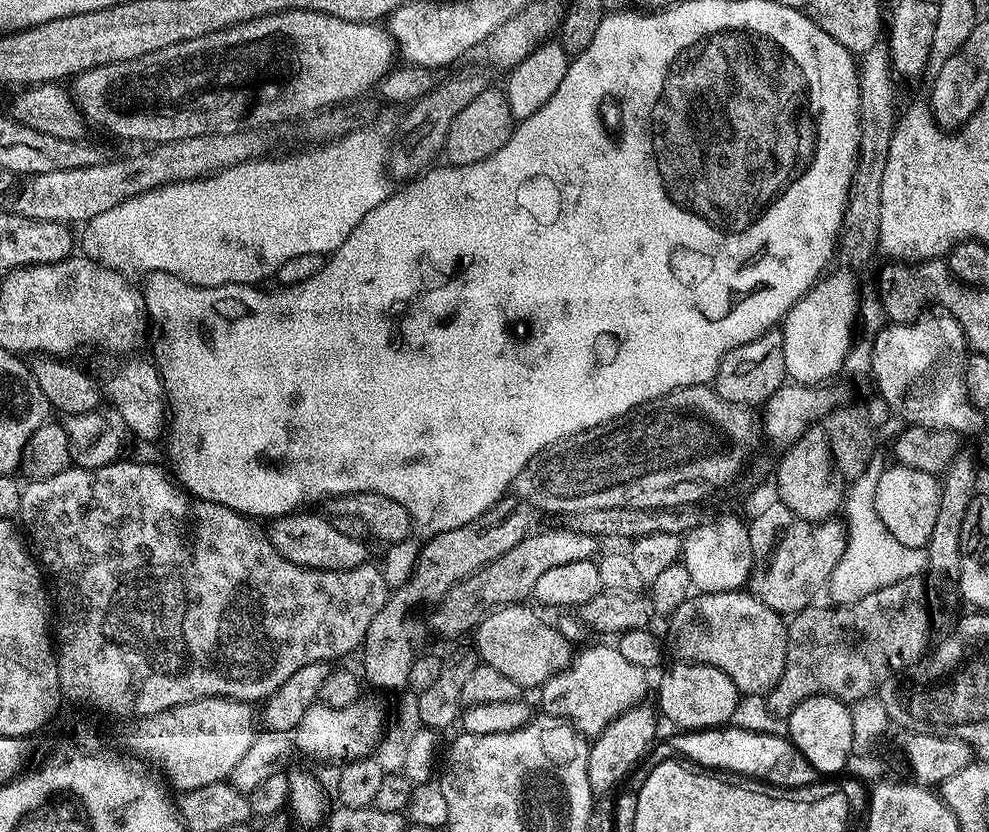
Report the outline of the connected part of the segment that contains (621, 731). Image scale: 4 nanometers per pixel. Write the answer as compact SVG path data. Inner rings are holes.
M641 702L628 708L625 712L618 714L612 719L610 724L588 745L588 761L586 762L586 774L590 778L590 786L593 793L608 794L613 790L611 788L619 789L624 779L628 776L628 771L643 758L648 752L648 747L656 740L656 716L658 720L658 712L655 707L652 708L648 702Z

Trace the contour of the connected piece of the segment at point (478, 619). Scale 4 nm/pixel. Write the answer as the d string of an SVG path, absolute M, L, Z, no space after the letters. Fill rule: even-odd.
M575 527L540 531L533 531L531 536L522 538L522 542L514 546L514 550L506 550L502 558L482 566L473 576L461 580L448 593L444 603L435 609L435 631L437 628L444 636L471 633L496 609L525 603L531 597L539 576L546 574L546 570L551 570L553 566L566 566L570 562L591 560L601 551L601 541L597 537L582 533Z

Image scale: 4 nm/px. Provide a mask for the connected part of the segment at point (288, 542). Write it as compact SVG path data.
M301 510L291 516L277 516L271 521L270 535L273 543L287 560L314 570L345 572L369 563L368 544L358 538L350 538L338 531L338 526L324 516L315 516L315 511Z

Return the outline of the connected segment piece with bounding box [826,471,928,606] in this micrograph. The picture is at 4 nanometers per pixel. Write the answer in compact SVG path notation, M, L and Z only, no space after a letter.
M866 471L855 477L846 488L842 514L846 519L848 542L842 558L838 558L838 566L834 566L834 574L830 574L826 589L826 596L836 606L858 604L866 594L882 590L894 582L902 582L902 578L919 576L928 568L928 553L924 548L902 546L902 542L882 526L882 518L878 518L872 505L873 483L873 473Z

